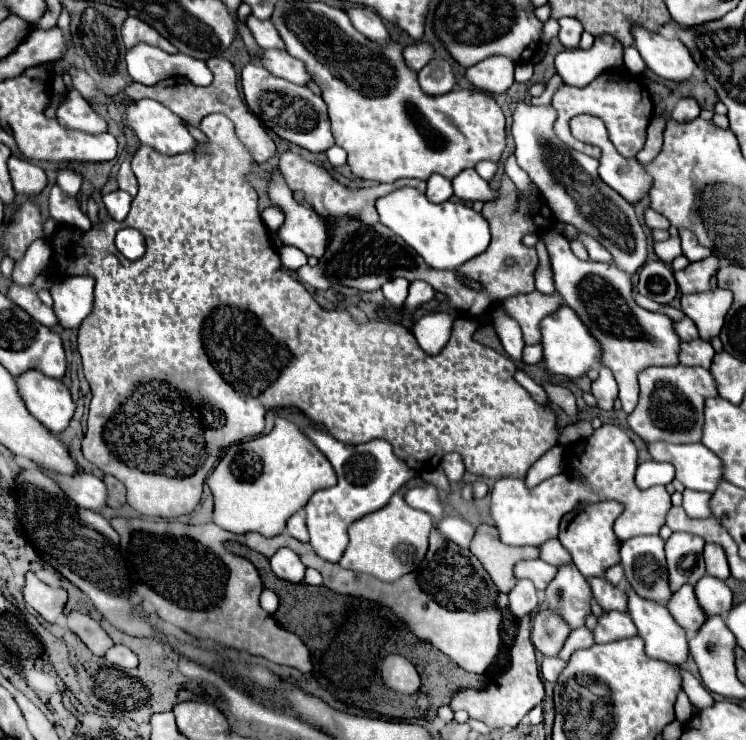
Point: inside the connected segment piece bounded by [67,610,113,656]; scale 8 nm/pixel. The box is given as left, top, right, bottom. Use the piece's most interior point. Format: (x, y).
(97, 640)

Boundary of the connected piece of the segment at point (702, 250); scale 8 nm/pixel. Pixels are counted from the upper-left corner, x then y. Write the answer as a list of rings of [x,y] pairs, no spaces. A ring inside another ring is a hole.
[[[679,230],[679,232],[681,232],[681,242],[683,242],[683,254],[685,256],[709,256],[709,248],[701,246],[691,232],[687,232],[687,230]]]

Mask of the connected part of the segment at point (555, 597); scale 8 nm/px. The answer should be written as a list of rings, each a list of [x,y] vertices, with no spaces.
[[[567,564],[559,566],[557,576],[545,588],[545,600],[549,610],[557,612],[569,628],[579,628],[585,624],[585,618],[591,614],[591,600],[593,592],[585,576]]]

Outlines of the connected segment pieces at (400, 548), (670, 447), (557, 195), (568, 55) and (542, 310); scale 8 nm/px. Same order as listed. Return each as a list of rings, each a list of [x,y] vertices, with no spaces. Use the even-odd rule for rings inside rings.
[[[395,494],[387,506],[383,506],[377,512],[371,512],[357,522],[349,524],[349,546],[341,558],[341,566],[371,574],[383,582],[395,582],[403,574],[409,574],[421,564],[425,552],[427,552],[427,540],[429,530],[433,526],[433,520],[427,512],[411,508],[401,494]]]
[[[653,442],[649,444],[649,454],[653,460],[663,460],[675,466],[677,480],[689,490],[715,492],[717,484],[723,480],[721,460],[703,444],[669,444]]]
[[[517,102],[511,134],[515,140],[515,156],[519,166],[539,186],[557,220],[573,224],[587,236],[601,242],[613,254],[617,268],[627,274],[635,274],[647,260],[647,236],[637,220],[633,206],[599,178],[599,160],[577,152],[557,140],[553,124],[555,110],[551,106]]]
[[[609,34],[595,38],[589,50],[563,50],[555,56],[555,68],[569,86],[585,86],[615,66],[623,66],[623,46]]]
[[[529,292],[529,294],[517,294],[503,300],[505,310],[519,322],[523,330],[525,344],[539,344],[541,342],[541,330],[539,322],[553,314],[557,308],[563,306],[561,296],[541,294],[541,292]]]

